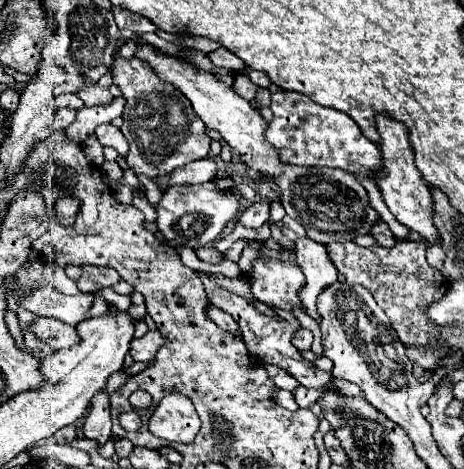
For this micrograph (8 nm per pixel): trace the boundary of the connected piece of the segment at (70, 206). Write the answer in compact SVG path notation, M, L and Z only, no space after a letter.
M66 196L56 202L56 216L62 224L74 224L76 212L78 212L78 198Z

